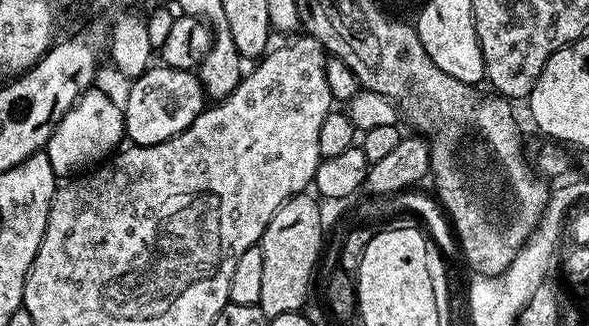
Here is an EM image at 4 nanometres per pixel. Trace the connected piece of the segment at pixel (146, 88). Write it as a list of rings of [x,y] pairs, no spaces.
[[[159,64],[133,78],[129,85],[122,121],[126,125],[125,136],[136,145],[164,143],[180,135],[202,114],[208,101],[202,91],[202,84],[189,69],[169,69],[168,66]]]

